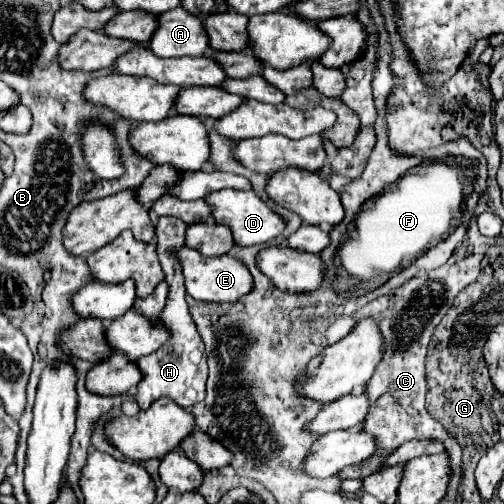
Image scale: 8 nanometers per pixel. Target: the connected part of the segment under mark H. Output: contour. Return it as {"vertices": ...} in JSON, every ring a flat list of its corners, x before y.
{"vertices":[[162,216,158,220,158,226,156,226,158,258,160,258,162,270,166,274,166,282,170,284,170,294,168,294,166,308,162,310,162,314,156,320,166,330,170,330,172,338,166,344,162,344,156,352,152,352,150,356,144,356,144,358,136,360,138,368,144,372,144,378,136,388,136,402,142,410,148,410,150,404,160,396,172,398,182,408,192,408,196,402,202,402,204,396,206,396,208,368,206,368,204,342,202,342,196,326,192,322,190,312,188,312,186,288,184,288,184,276,182,276,180,260,176,260,176,256,172,256,172,252,176,252,176,248,186,246,184,244,184,228,188,228,188,224,182,224,182,220,176,220,174,216,168,216,168,218]]}

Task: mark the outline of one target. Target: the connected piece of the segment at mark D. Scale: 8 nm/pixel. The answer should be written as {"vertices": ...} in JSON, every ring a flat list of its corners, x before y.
{"vertices":[[218,190,218,192,212,192,210,196,206,196,204,200,214,208,214,220,218,224,228,224,232,228,234,240,240,246,266,244,266,242,274,240,276,236,280,236,284,232,284,228,286,228,284,218,278,212,270,210,268,204,262,202,262,198,254,190,248,190,248,192,242,192,242,190]]}

